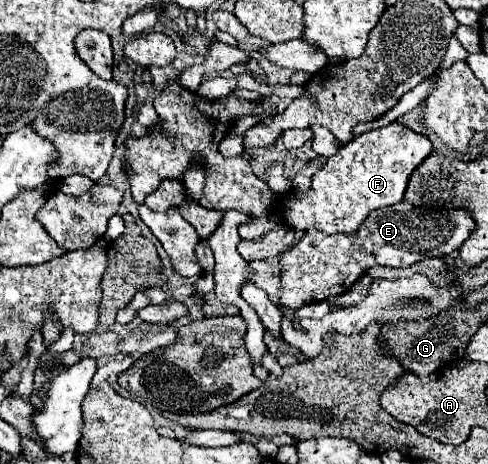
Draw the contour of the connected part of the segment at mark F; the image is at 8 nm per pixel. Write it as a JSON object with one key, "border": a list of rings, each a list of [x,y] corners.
{"border":[[[401,122],[359,134],[333,154],[327,164],[313,176],[311,190],[305,194],[289,192],[277,200],[275,208],[283,210],[287,224],[295,230],[321,230],[327,234],[355,232],[369,212],[403,200],[411,172],[431,154],[431,140]]]}

